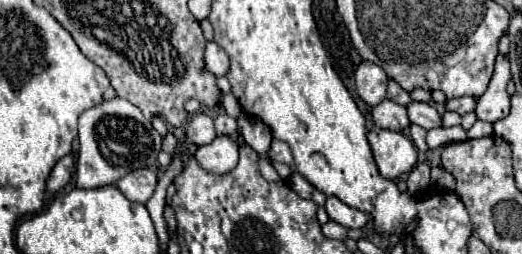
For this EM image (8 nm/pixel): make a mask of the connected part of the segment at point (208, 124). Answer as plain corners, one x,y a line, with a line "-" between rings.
195,114
189,122
187,122
187,128
185,128
185,134
187,138
197,144
197,146
203,146
203,144
211,144
217,134
215,134
215,126
213,126
213,118
209,114

